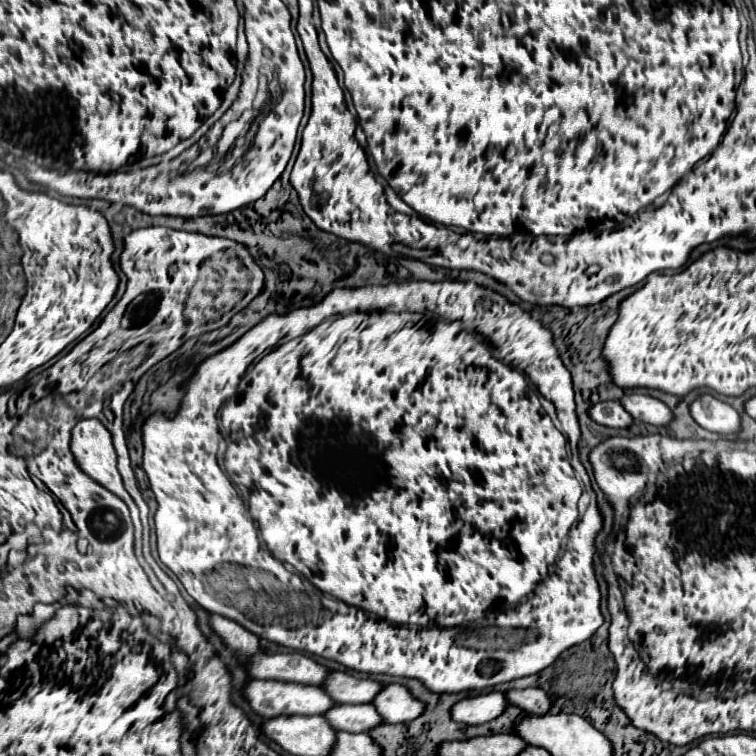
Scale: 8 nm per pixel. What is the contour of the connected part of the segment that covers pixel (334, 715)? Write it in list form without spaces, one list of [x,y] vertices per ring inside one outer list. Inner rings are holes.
[[[333,705],[323,713],[329,725],[337,731],[349,733],[365,733],[371,725],[383,723],[383,719],[375,713],[373,705]]]

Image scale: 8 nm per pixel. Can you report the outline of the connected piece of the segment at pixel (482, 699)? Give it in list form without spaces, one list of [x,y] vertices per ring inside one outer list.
[[[489,691],[483,695],[465,697],[457,701],[451,707],[451,719],[457,723],[465,723],[465,725],[481,725],[499,717],[499,713],[503,713],[505,707],[507,707],[507,701],[503,693]]]

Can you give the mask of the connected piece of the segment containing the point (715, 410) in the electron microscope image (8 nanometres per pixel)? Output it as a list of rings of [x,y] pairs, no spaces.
[[[701,393],[689,405],[689,413],[703,429],[713,433],[737,433],[741,427],[737,411],[709,393]]]

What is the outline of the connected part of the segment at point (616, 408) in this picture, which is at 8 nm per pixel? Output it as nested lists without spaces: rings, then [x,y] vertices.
[[[599,401],[599,403],[591,405],[587,413],[595,423],[613,427],[613,429],[629,427],[633,421],[633,417],[629,417],[629,413],[625,413],[625,409],[621,409],[621,405],[617,405],[617,401]]]

